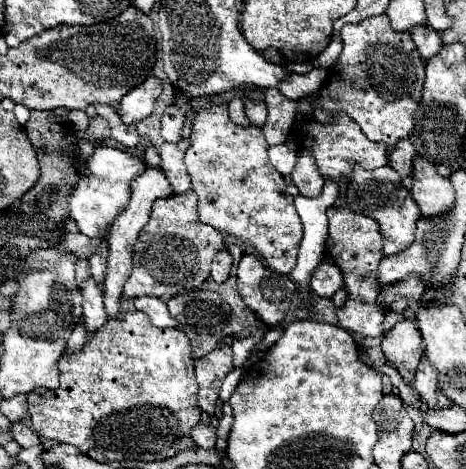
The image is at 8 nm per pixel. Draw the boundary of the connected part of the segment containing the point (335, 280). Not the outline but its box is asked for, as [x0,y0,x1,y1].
[309,261,343,297]

